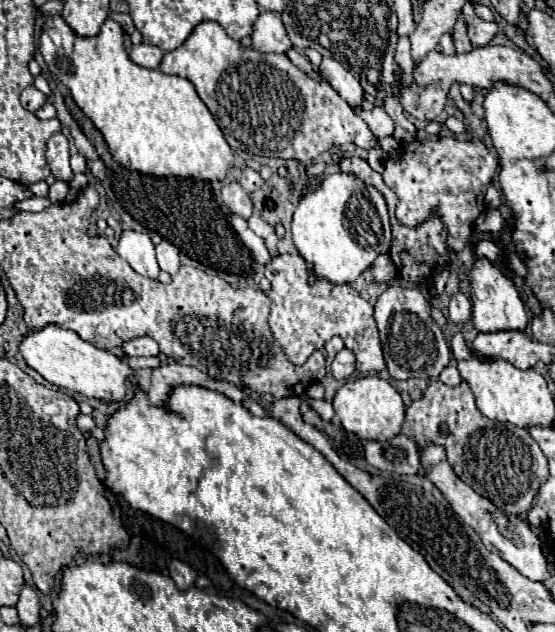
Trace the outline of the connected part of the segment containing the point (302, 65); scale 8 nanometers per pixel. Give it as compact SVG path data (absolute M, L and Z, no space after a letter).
M291 48L286 53L290 61L302 71L305 71L307 75L313 77L314 79L323 79L320 73L313 70L313 66L304 54L300 54L294 48Z

